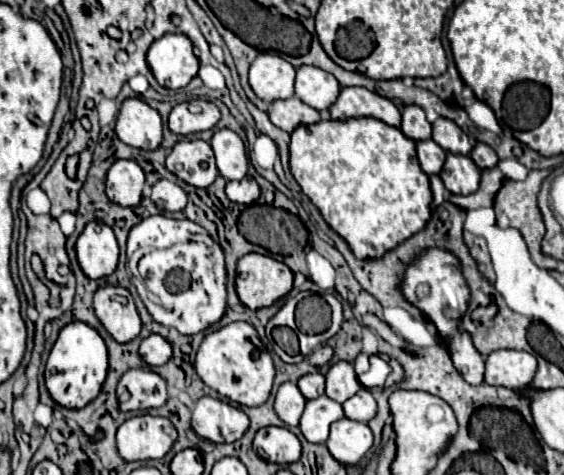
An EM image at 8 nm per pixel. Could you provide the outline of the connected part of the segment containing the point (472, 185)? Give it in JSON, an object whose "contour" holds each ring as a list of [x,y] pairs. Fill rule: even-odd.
{"contour":[[[447,154],[445,166],[439,176],[451,194],[461,194],[461,196],[477,192],[481,182],[481,170],[473,166],[473,160],[469,156],[461,154]]]}

